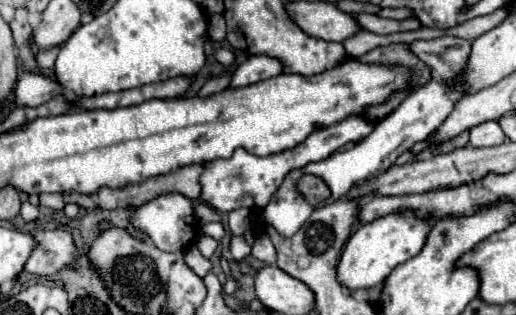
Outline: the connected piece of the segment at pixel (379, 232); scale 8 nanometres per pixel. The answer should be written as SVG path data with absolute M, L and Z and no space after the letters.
M395 212L391 216L381 216L379 220L361 224L359 230L347 240L337 274L339 282L349 290L357 288L373 288L387 280L387 276L399 264L417 256L427 242L427 234L431 230L431 220L419 220L415 212Z

